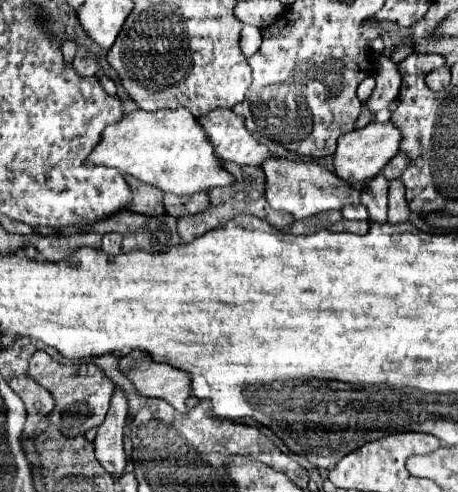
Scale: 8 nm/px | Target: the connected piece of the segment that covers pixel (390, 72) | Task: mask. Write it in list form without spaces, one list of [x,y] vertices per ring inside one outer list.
[[[380,55],[376,59],[376,63],[374,63],[372,75],[376,79],[376,89],[374,89],[372,97],[366,101],[366,105],[372,111],[390,107],[390,103],[400,93],[400,71],[398,71],[398,63],[390,61],[390,57]]]

